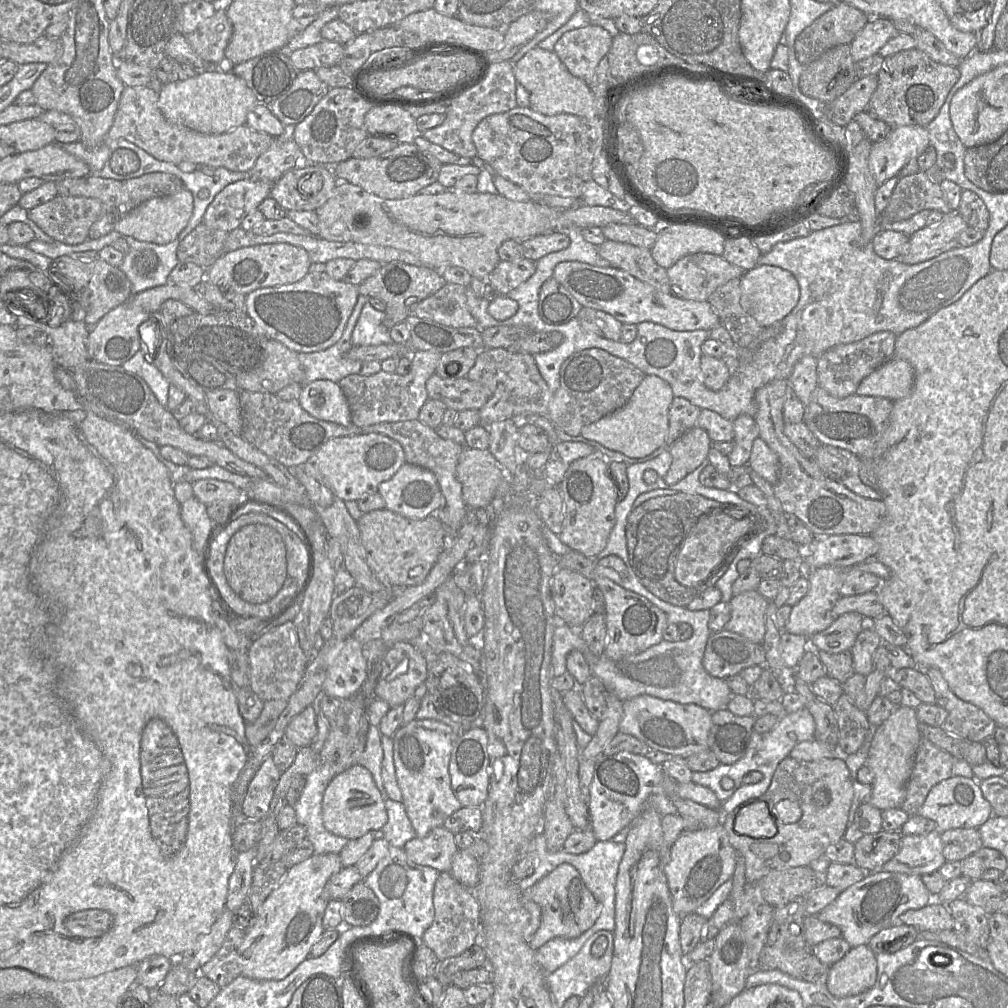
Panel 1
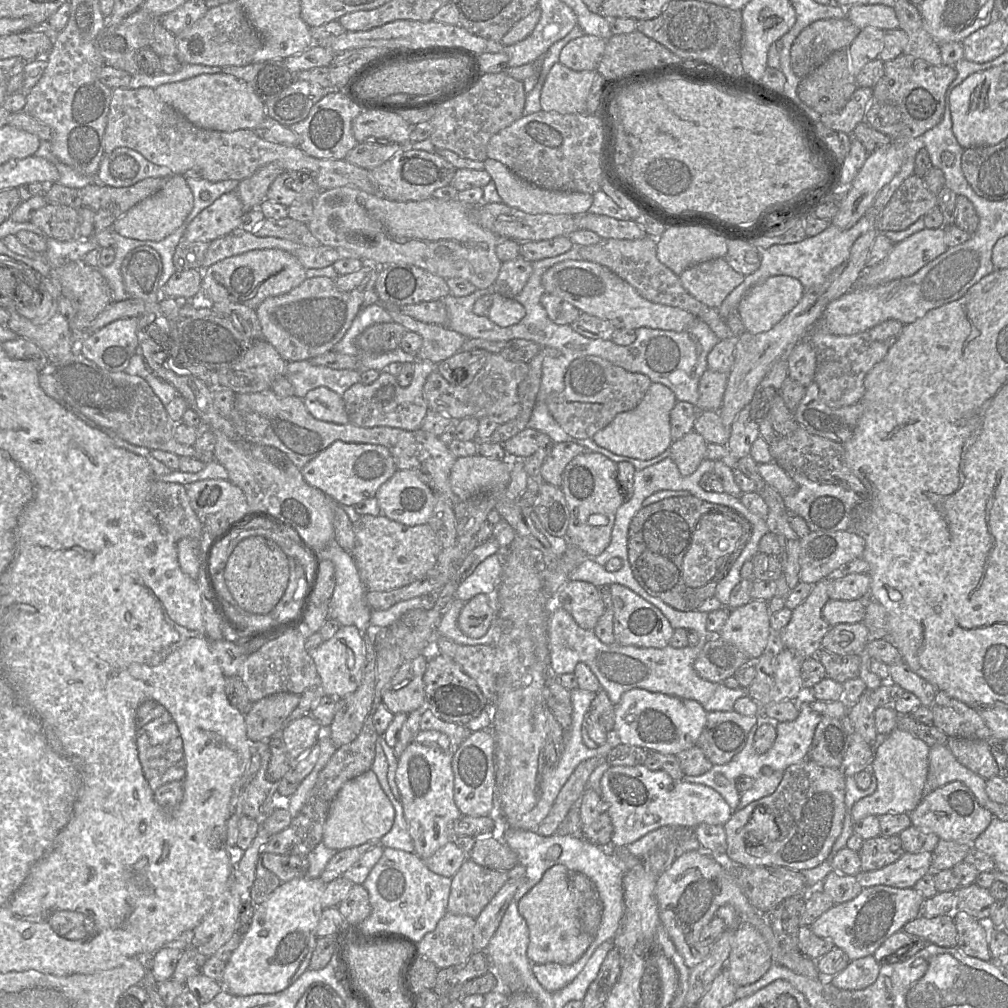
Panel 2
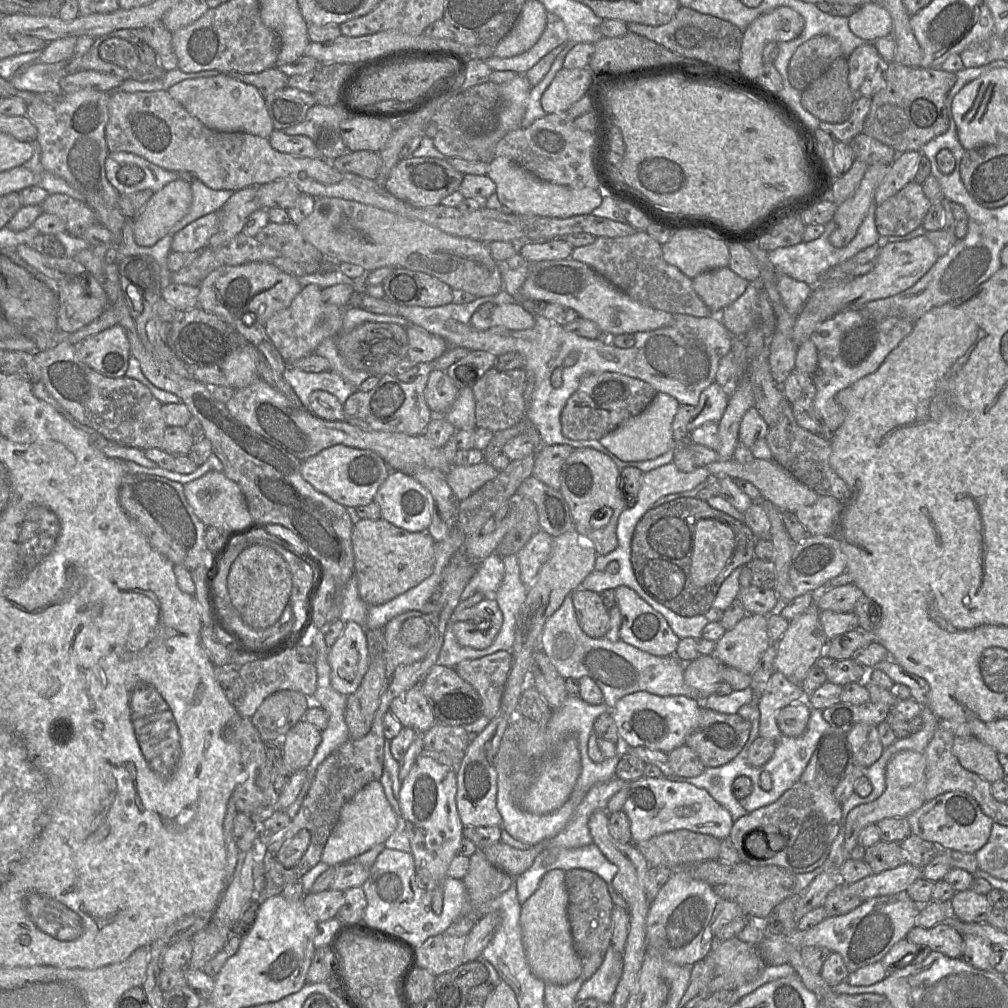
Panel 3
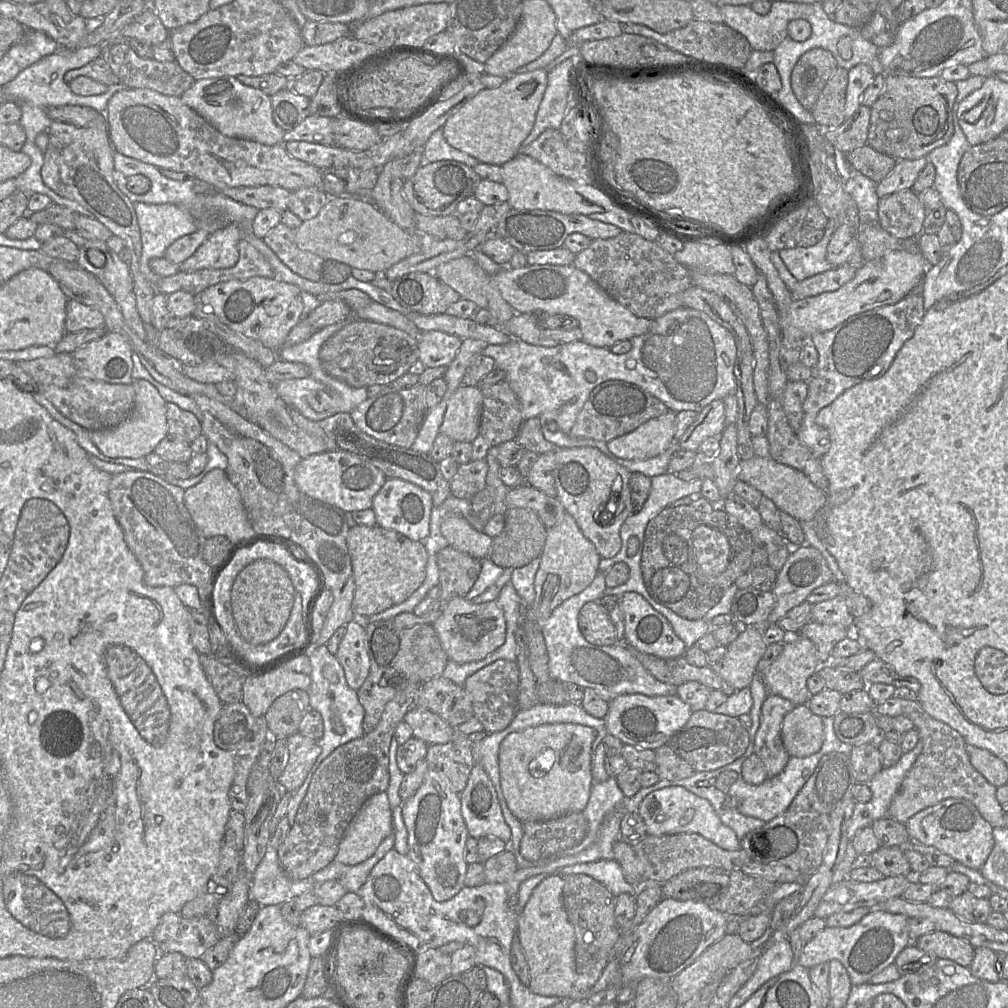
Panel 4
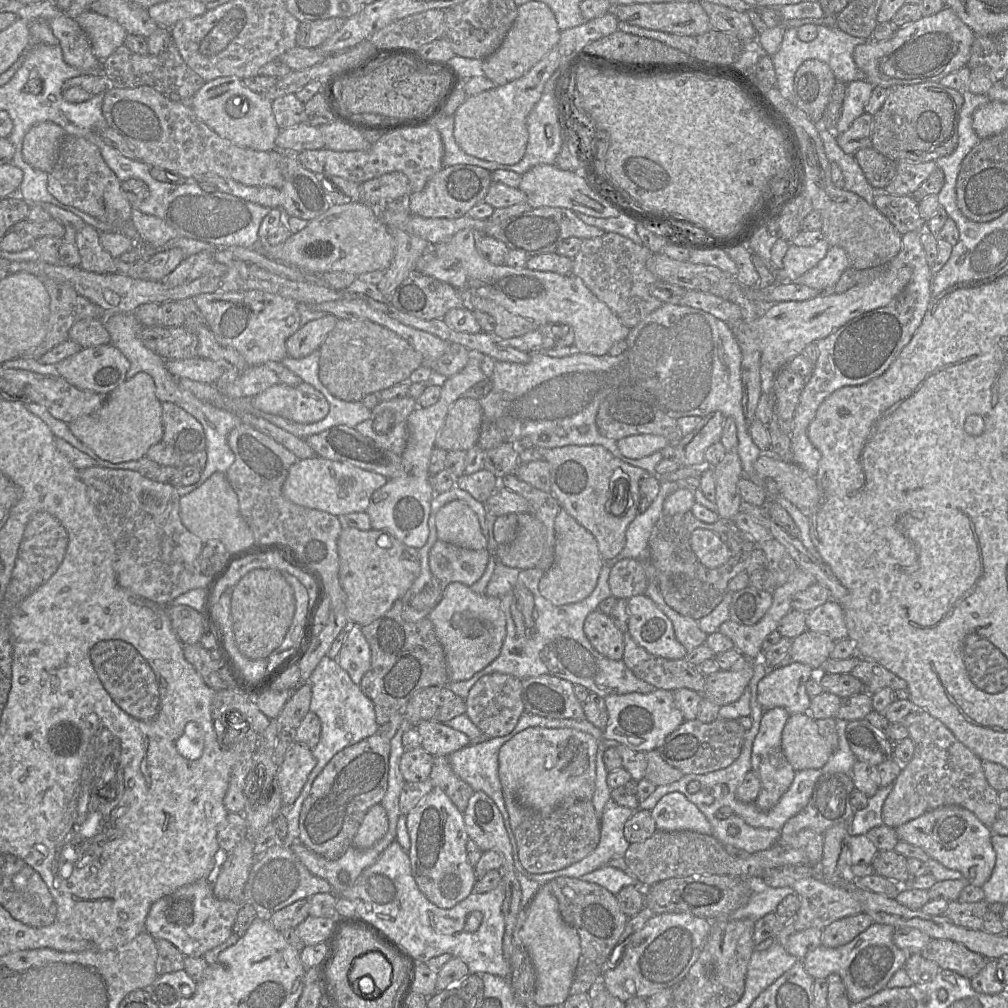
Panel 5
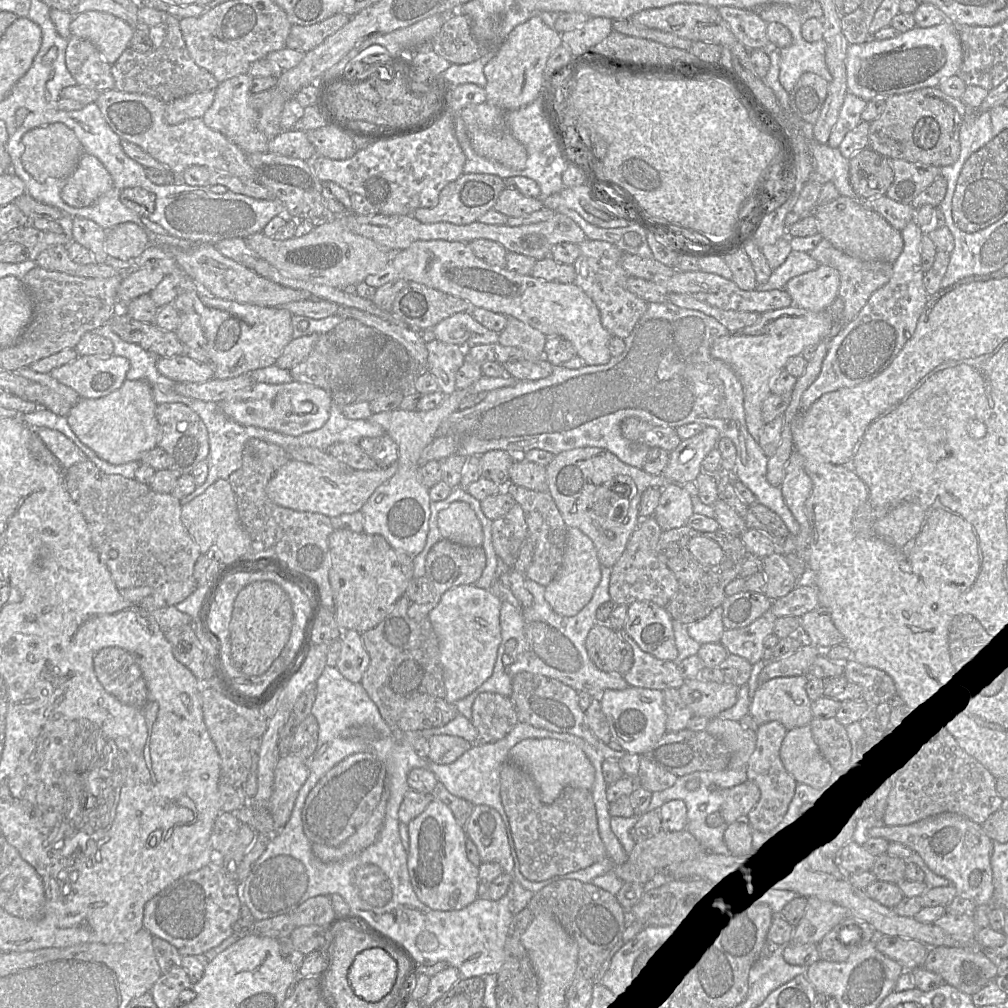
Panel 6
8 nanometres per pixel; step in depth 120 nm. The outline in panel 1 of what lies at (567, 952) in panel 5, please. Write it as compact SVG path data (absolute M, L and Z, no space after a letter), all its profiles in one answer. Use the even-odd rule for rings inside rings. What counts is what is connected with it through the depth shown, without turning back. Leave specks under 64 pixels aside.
M568 863L558 865L523 894L527 894L541 909L540 926L529 943L535 951L554 938L579 937L594 925L601 913L601 904L585 886L575 867Z

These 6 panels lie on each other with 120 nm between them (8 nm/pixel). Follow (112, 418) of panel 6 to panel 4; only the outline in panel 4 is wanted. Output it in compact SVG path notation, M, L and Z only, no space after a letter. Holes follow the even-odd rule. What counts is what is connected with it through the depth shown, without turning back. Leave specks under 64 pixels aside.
M138 379L132 384L135 398L130 416L113 428L89 432L92 443L103 455L110 458L145 458L154 452L156 446L168 435L167 402L160 396L157 388L147 380Z

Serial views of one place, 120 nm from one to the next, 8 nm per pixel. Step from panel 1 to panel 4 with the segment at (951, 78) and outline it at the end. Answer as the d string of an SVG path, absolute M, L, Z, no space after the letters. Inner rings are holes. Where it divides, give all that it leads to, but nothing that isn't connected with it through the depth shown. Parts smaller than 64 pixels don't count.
M886 75L885 88L871 107L867 144L897 160L926 157L935 148L947 144L954 133L953 105L957 94L956 83L941 76Z

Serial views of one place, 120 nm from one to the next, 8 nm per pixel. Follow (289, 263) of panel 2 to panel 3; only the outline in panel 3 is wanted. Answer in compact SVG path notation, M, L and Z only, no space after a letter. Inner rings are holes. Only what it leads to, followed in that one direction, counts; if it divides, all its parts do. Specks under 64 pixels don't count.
M250 262L237 266L221 266L211 272L201 283L198 306L215 314L233 326L233 319L244 312L251 312L262 323L276 313L288 308L303 289L298 279L274 265Z

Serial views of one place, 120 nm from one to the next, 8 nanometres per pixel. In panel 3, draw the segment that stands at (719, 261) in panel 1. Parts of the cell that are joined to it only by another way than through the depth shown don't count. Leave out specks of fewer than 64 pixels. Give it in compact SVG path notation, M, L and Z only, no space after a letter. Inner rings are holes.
M729 266L703 272L692 279L693 289L712 314L719 314L731 305L748 284L749 281L738 276Z

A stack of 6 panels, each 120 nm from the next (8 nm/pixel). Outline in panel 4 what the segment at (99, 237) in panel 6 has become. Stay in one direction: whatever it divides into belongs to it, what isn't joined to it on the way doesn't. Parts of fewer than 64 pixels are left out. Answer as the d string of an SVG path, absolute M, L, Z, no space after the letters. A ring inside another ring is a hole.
M85 240L85 243L79 248L78 258L74 264L91 273L98 279L98 281L114 298L126 325L141 340L147 340L144 323L137 311L135 295L133 293L132 276L129 266L122 262L116 253L108 249L106 242L101 240Z

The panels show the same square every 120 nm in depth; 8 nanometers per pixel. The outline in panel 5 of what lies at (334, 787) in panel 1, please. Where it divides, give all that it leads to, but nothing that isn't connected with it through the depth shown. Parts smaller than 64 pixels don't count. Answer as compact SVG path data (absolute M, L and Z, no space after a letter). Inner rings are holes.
M379 804L373 805L366 813L354 838L352 846L365 850L385 836L388 830L388 818L385 809Z

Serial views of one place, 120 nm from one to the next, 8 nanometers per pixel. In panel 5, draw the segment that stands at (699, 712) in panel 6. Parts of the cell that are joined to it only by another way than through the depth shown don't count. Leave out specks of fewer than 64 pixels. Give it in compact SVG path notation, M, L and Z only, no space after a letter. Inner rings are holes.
M748 660L748 665L737 671L719 670L705 679L705 688L701 694L705 698L719 706L731 704L738 700L754 673L754 663Z

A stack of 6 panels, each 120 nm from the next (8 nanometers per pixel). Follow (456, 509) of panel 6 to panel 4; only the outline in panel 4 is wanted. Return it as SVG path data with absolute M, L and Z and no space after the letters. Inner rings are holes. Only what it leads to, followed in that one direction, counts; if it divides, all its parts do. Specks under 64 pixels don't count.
M462 516L443 520L441 533L449 546L471 557L483 560L489 556L493 538L474 529Z

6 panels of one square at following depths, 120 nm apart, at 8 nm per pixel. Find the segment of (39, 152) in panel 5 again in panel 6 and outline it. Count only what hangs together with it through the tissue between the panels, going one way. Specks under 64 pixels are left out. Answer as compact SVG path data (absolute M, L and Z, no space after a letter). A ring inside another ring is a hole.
M54 123L31 129L22 138L22 165L37 182L47 179L68 178L85 153L75 133L62 123Z

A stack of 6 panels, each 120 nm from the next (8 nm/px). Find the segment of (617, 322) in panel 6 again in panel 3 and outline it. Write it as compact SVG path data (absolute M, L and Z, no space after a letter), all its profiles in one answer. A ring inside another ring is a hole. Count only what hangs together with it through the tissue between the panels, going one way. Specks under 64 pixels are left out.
M646 232L624 237L597 237L594 243L574 247L571 258L584 262L634 300L671 314L709 317L712 311L698 296L692 279L663 258L662 245Z

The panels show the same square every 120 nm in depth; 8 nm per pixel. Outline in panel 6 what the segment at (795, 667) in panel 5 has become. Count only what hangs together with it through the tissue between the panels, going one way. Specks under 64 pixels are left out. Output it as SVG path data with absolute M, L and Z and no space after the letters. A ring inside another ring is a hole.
M788 676L770 679L756 689L750 703L749 714L756 726L771 721L778 721L787 730L810 725L813 719L811 703L806 693L806 683L810 676Z

